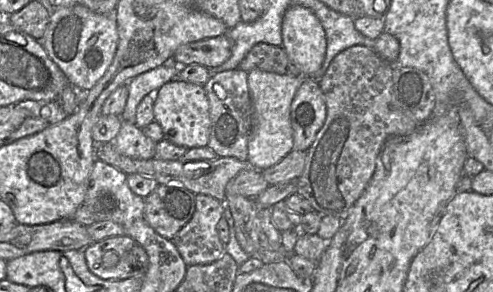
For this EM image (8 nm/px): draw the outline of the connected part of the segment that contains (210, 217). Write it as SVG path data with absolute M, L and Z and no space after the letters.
M205 194L195 195L195 211L191 219L171 239L187 266L210 264L223 255L225 245L219 239L217 224L224 212L223 201Z

